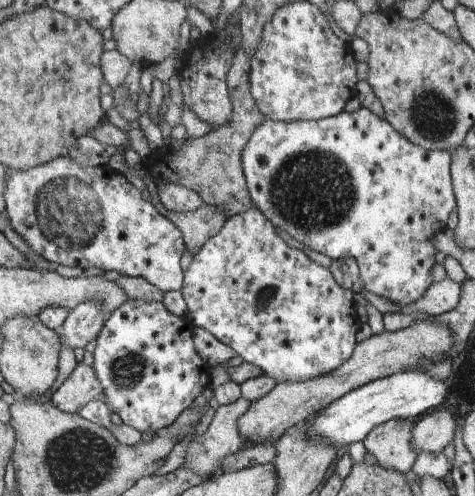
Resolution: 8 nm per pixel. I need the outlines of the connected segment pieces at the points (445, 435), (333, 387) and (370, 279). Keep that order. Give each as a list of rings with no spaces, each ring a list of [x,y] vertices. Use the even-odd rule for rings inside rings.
[[[448,410],[432,412],[415,423],[413,430],[414,448],[420,452],[440,454],[453,441],[456,420]]]
[[[415,320],[410,326],[395,331],[384,331],[373,334],[370,338],[359,342],[353,356],[346,360],[340,368],[324,376],[316,376],[304,382],[282,382],[268,394],[251,402],[248,411],[238,420],[238,432],[241,432],[247,446],[271,442],[275,444],[284,431],[295,424],[304,422],[326,405],[334,403],[347,392],[364,386],[376,379],[406,371],[410,366],[418,366],[424,360],[438,362],[446,355],[452,354],[454,348],[454,333],[450,328],[430,320]]]
[[[360,107],[358,110],[348,113],[348,112],[339,112],[338,116],[331,116],[328,118],[320,119],[320,120],[306,120],[306,121],[292,121],[292,122],[284,122],[284,121],[273,121],[265,119],[262,124],[257,127],[257,130],[253,132],[253,136],[250,136],[249,143],[246,144],[245,150],[242,152],[242,166],[245,168],[246,180],[249,181],[249,191],[250,196],[253,196],[255,207],[264,214],[268,220],[274,224],[276,228],[280,228],[280,230],[284,230],[292,238],[296,238],[302,242],[305,247],[310,247],[312,250],[316,250],[318,252],[322,252],[322,254],[326,254],[330,256],[332,259],[338,259],[339,257],[349,257],[353,256],[360,265],[360,277],[362,278],[362,282],[364,282],[364,289],[372,292],[378,296],[384,297],[390,300],[392,303],[400,306],[401,308],[416,302],[416,300],[420,300],[422,296],[425,295],[425,292],[429,290],[430,285],[434,282],[431,269],[434,264],[436,264],[435,255],[438,252],[438,248],[434,246],[434,232],[436,230],[440,230],[440,228],[444,228],[446,226],[446,220],[448,220],[448,214],[452,212],[452,210],[457,207],[457,198],[456,193],[452,192],[452,184],[450,184],[450,154],[446,150],[426,150],[425,148],[420,148],[420,146],[414,144],[413,141],[408,140],[402,136],[400,132],[392,124],[389,123],[385,118],[382,118],[377,115],[377,113],[372,112],[370,109],[366,107]]]

